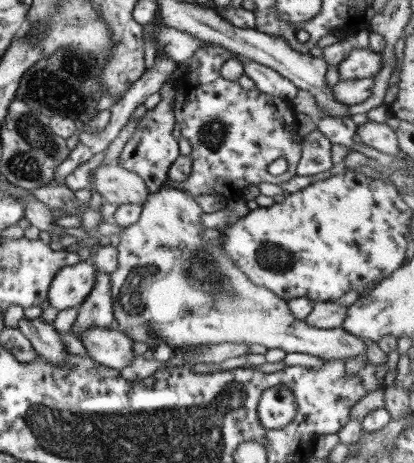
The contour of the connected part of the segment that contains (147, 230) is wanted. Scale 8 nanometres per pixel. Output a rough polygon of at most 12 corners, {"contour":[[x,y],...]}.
{"contour":[[164,185],[110,274],[122,334],[174,349],[246,343],[366,355],[295,319],[202,241],[202,207]]}

